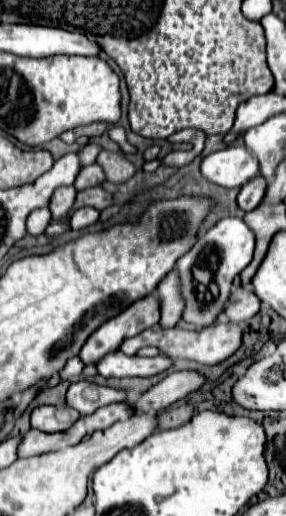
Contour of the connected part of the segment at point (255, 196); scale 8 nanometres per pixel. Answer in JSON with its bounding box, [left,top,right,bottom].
[237,175,267,211]

